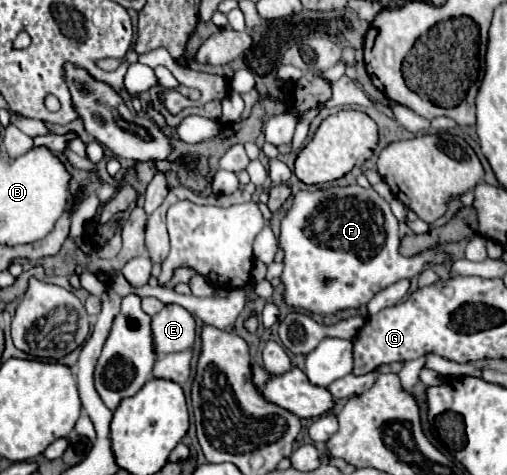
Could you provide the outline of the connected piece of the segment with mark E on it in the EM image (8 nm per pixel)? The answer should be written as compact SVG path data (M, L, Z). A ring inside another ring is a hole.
M165 305L163 311L153 315L151 331L157 355L187 351L195 341L195 319L179 305Z

